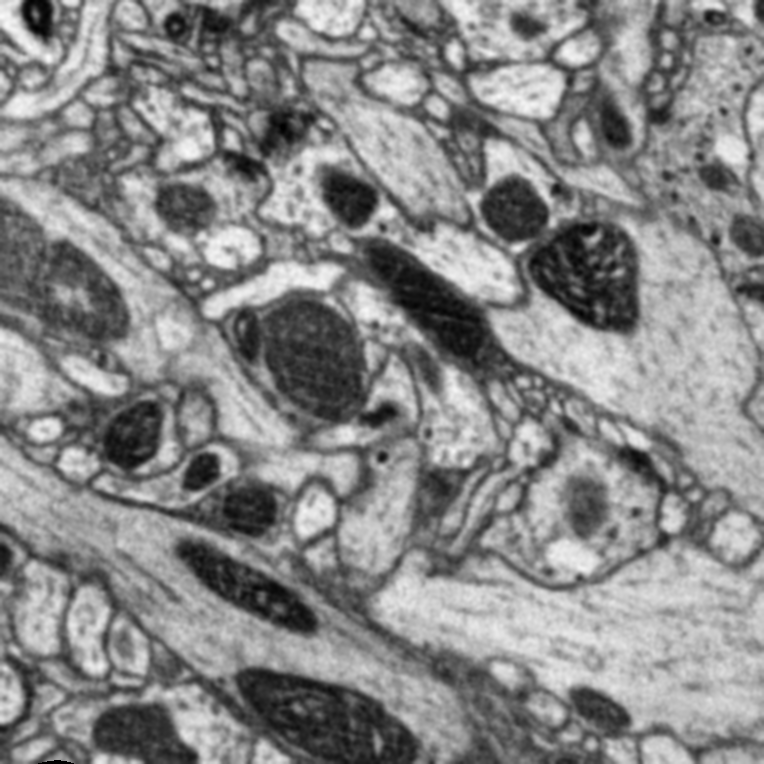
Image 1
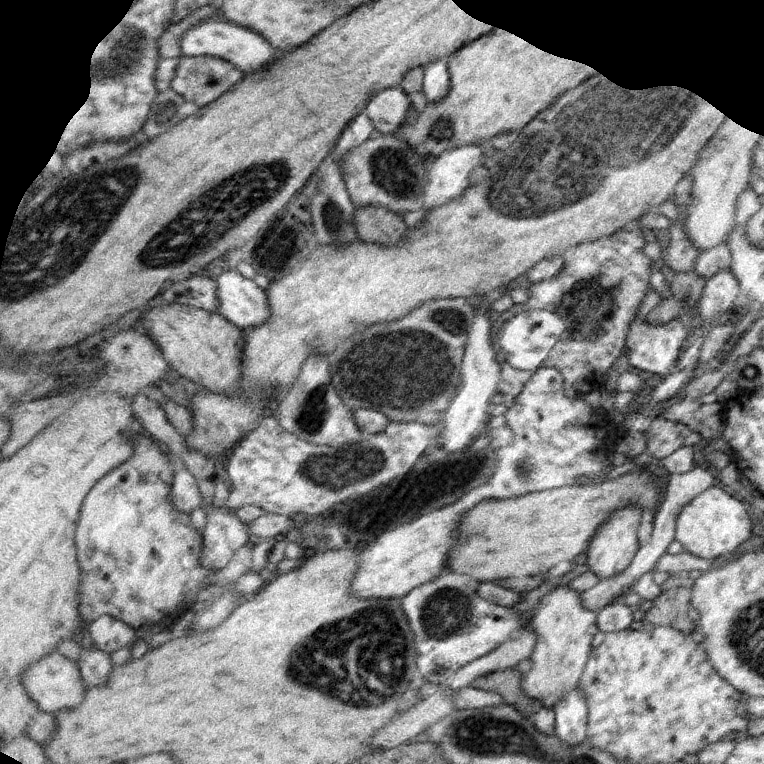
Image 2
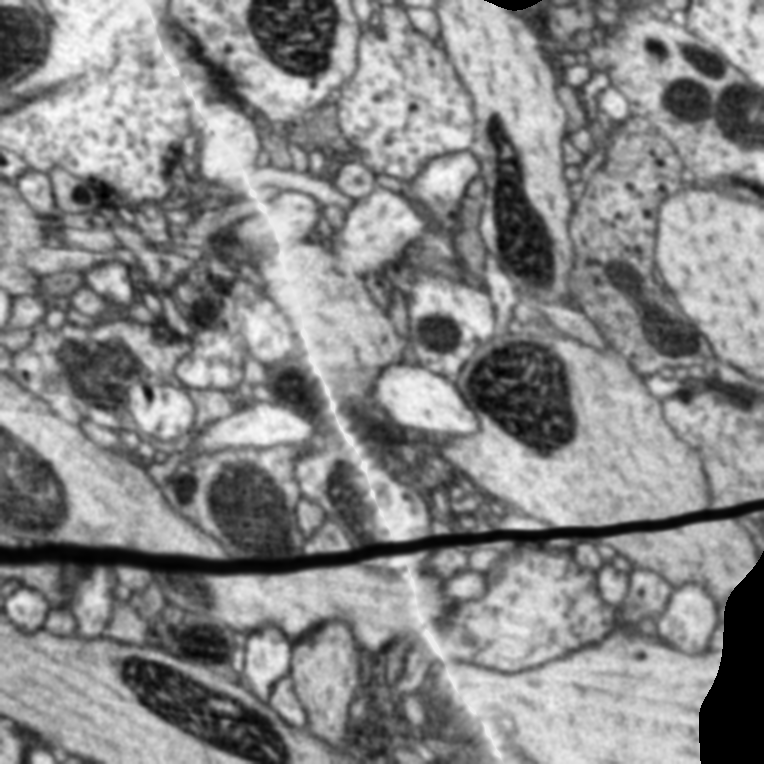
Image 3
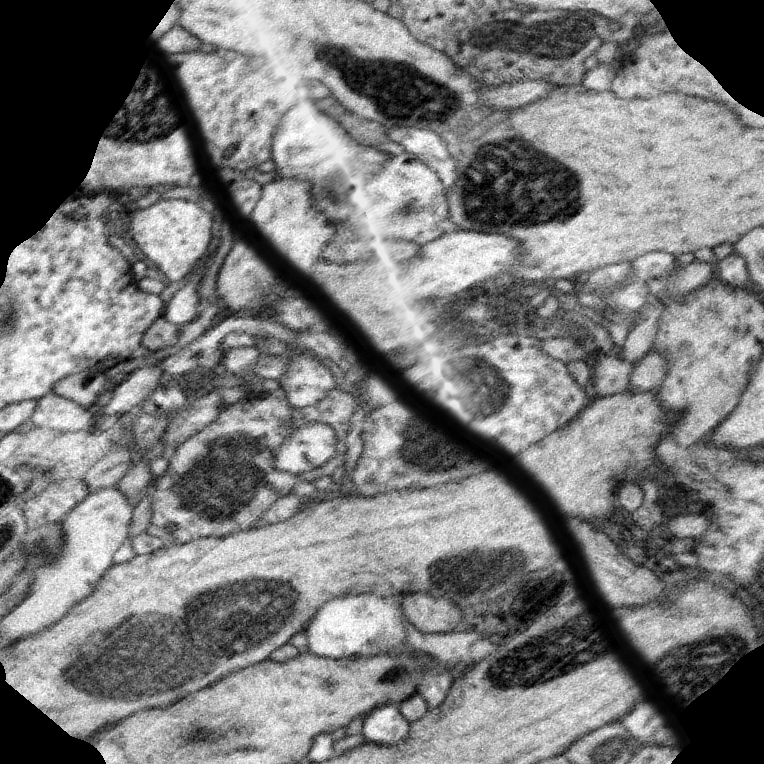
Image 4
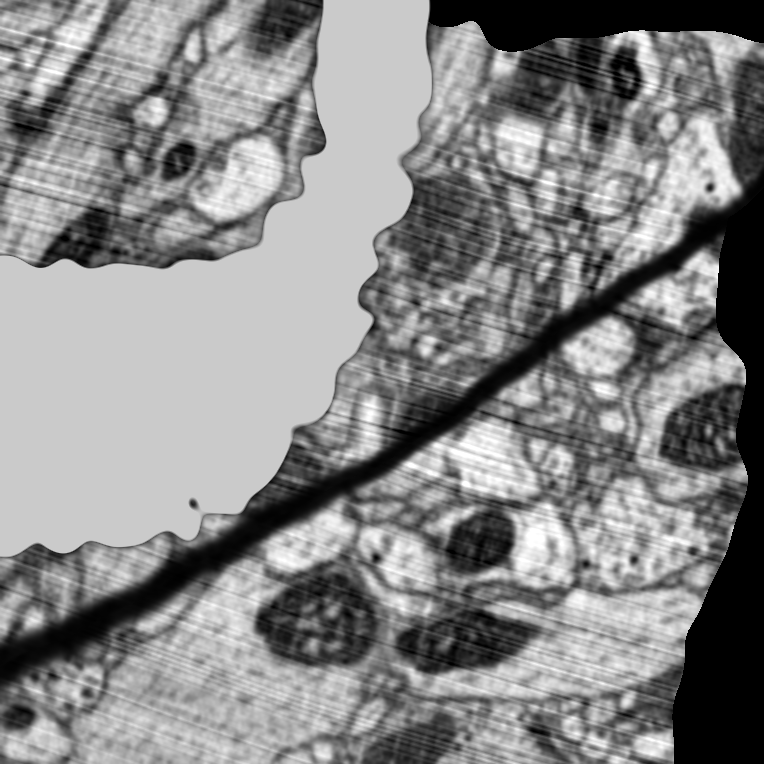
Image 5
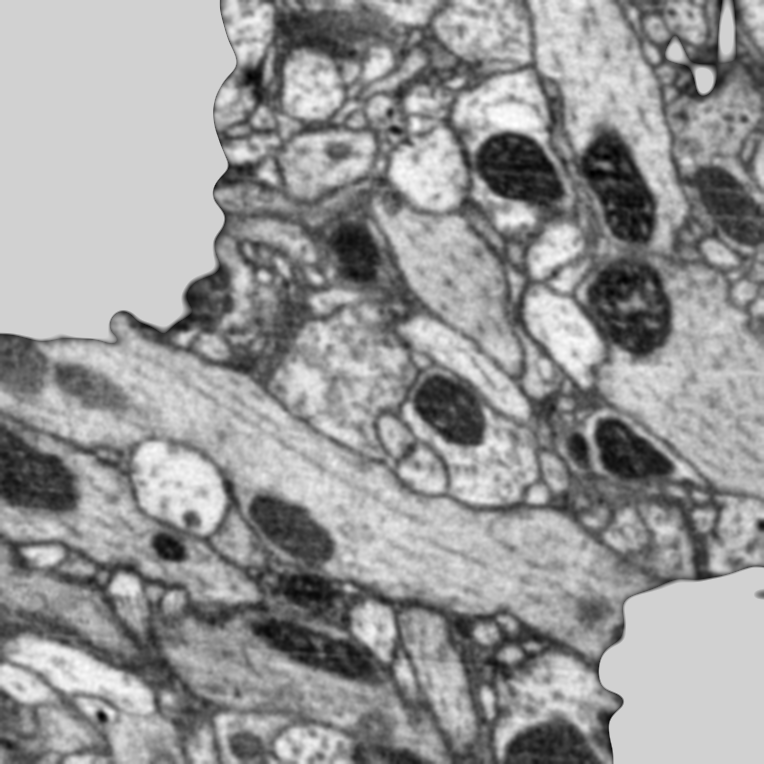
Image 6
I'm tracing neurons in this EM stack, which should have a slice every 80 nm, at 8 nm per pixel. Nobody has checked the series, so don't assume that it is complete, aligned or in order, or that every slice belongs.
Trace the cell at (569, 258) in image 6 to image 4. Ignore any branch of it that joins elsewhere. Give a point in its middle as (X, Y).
(405, 198)

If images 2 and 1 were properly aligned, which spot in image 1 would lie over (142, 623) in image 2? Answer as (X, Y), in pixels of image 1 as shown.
(648, 488)

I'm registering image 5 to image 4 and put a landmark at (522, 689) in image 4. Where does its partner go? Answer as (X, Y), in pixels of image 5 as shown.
(71, 216)

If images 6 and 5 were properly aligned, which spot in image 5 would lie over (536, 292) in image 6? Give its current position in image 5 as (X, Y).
(346, 531)

